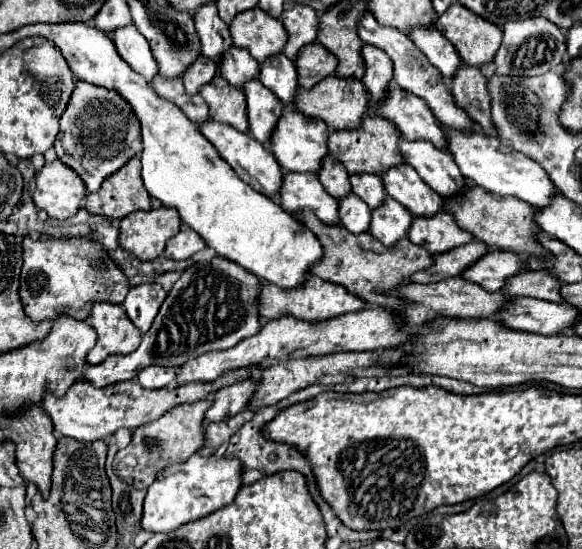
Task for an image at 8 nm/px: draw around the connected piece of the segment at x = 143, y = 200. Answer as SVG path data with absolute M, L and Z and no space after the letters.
M132 158L124 168L102 182L102 188L86 196L84 208L90 214L122 220L130 212L148 210L150 196L140 178L140 160Z

